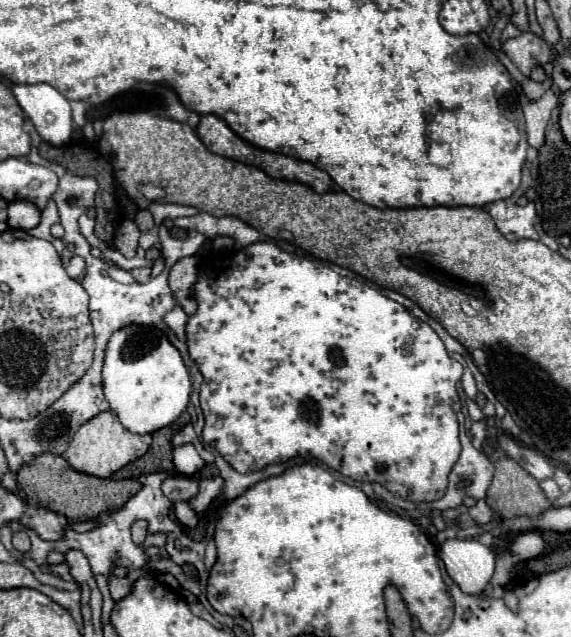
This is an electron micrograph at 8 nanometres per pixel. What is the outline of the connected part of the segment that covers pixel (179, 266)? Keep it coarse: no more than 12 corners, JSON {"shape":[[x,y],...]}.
{"shape":[[198,259],[176,261],[168,275],[174,301],[196,313],[190,293],[198,275]]}

